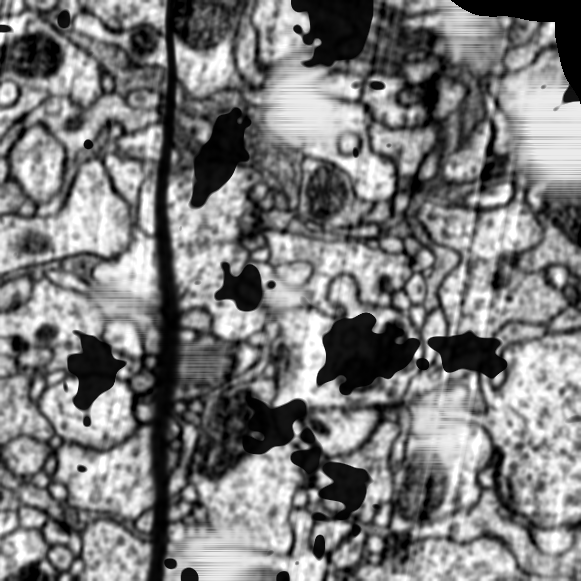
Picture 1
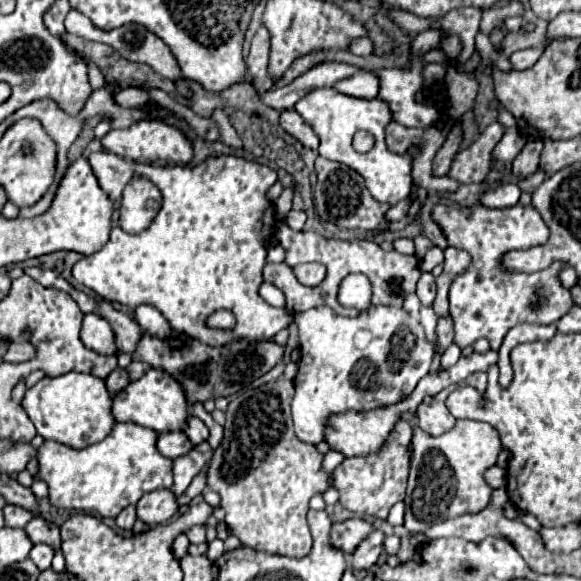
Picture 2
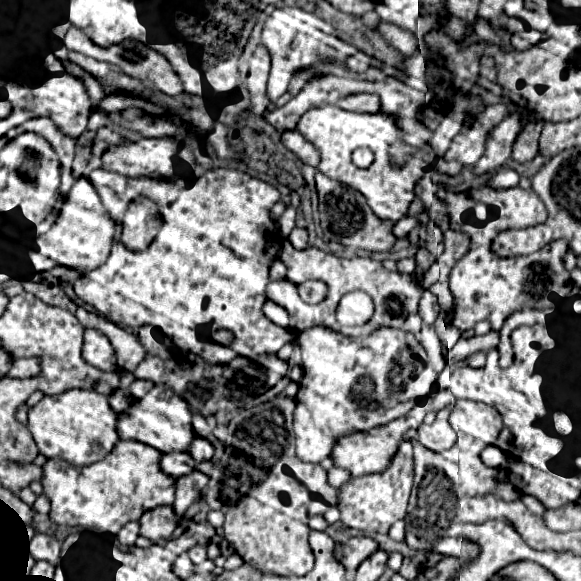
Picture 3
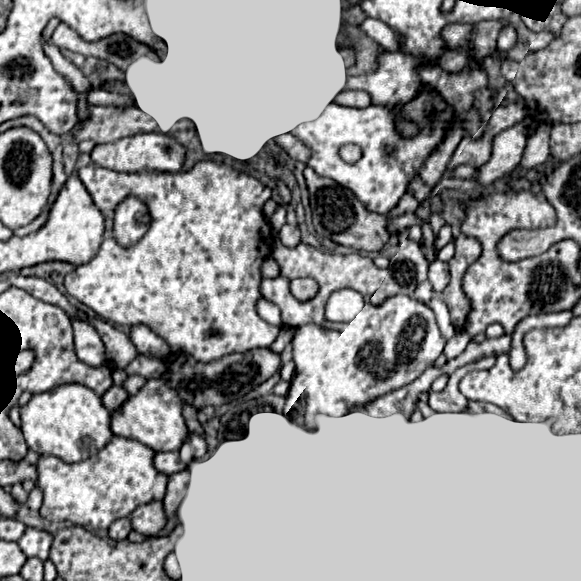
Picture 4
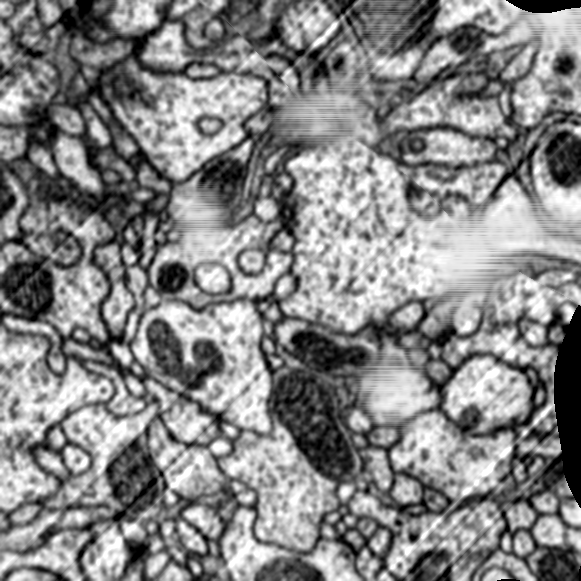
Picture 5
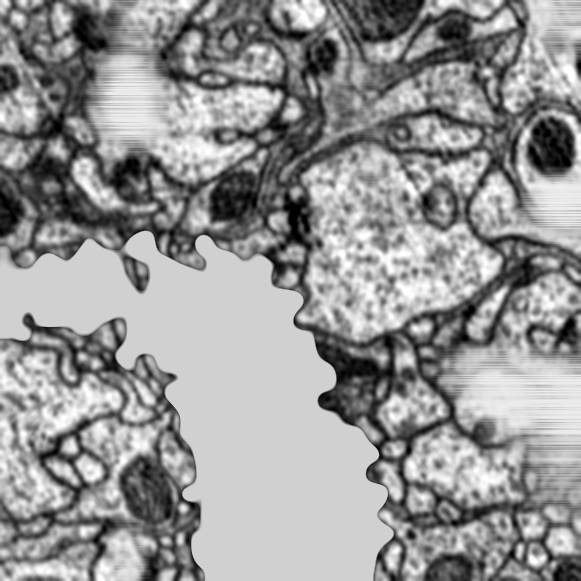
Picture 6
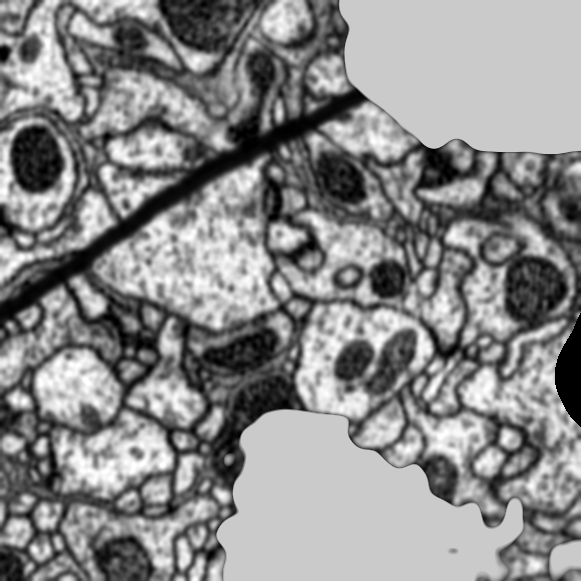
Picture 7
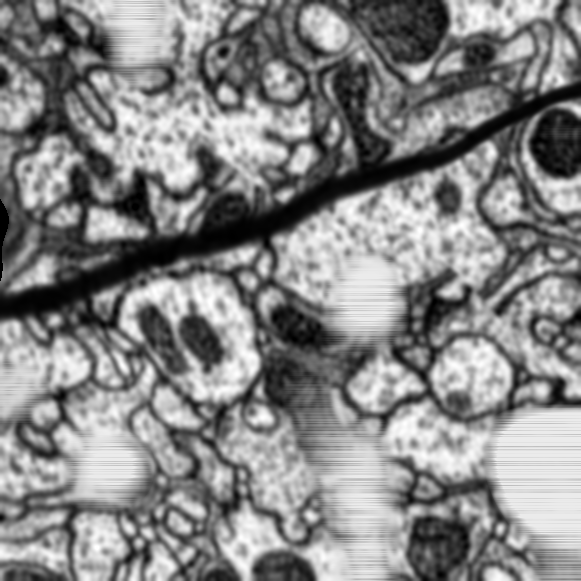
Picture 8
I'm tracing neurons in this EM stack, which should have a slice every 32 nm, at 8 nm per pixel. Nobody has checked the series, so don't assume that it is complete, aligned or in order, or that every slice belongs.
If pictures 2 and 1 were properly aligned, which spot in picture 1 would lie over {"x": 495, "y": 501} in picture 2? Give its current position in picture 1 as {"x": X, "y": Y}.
{"x": 487, "y": 501}

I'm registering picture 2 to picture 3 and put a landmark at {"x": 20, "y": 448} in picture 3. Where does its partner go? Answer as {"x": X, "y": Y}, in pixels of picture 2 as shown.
{"x": 19, "y": 430}

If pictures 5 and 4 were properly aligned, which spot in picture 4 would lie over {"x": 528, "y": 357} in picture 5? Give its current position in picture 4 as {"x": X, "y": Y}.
{"x": 28, "y": 383}

